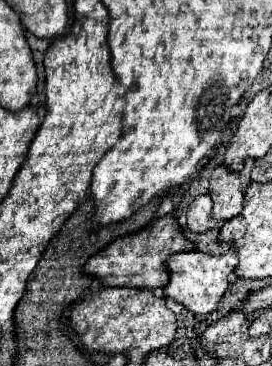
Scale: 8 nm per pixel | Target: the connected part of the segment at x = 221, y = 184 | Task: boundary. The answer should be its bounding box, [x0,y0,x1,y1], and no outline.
[209,159,255,219]

